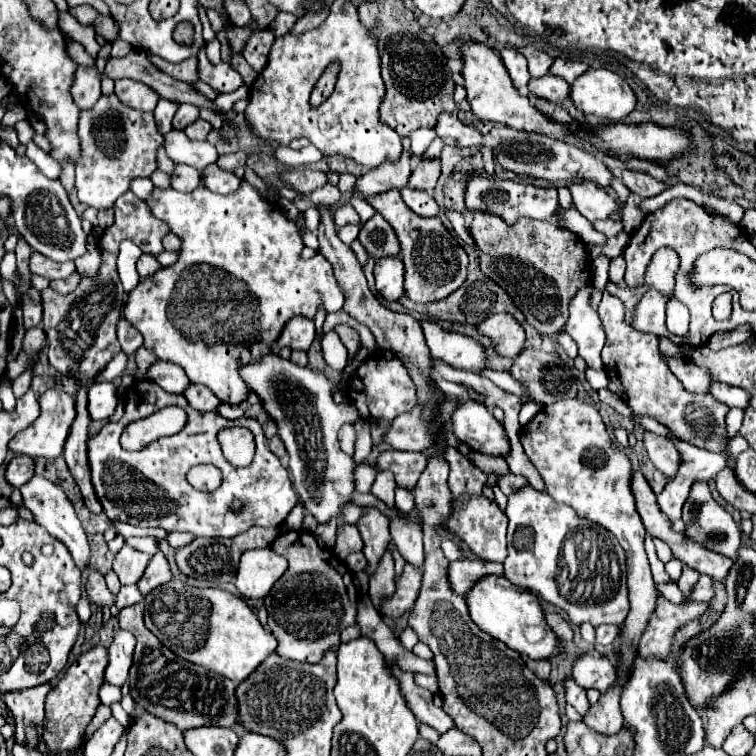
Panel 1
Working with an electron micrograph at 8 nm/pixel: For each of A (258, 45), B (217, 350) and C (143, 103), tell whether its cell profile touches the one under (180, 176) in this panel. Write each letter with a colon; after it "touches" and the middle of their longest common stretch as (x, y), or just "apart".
A: apart
B: touches (184, 191)
C: apart

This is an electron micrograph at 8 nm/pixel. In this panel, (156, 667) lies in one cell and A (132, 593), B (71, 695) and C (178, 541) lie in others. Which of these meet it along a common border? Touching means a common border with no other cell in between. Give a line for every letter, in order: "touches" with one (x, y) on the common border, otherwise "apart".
A: touches (130, 605)
B: apart
C: apart

